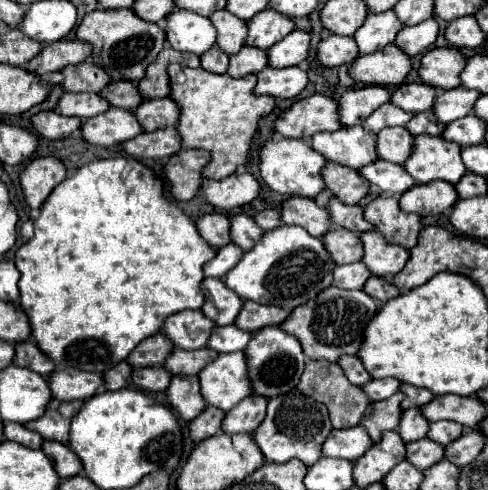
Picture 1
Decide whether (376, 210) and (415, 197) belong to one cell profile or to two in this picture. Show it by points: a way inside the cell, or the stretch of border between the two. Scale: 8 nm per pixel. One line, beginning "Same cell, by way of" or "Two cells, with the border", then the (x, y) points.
Two cells, with the border (399, 199), (400, 210), (403, 210), (407, 213), (419, 214), (421, 217)

